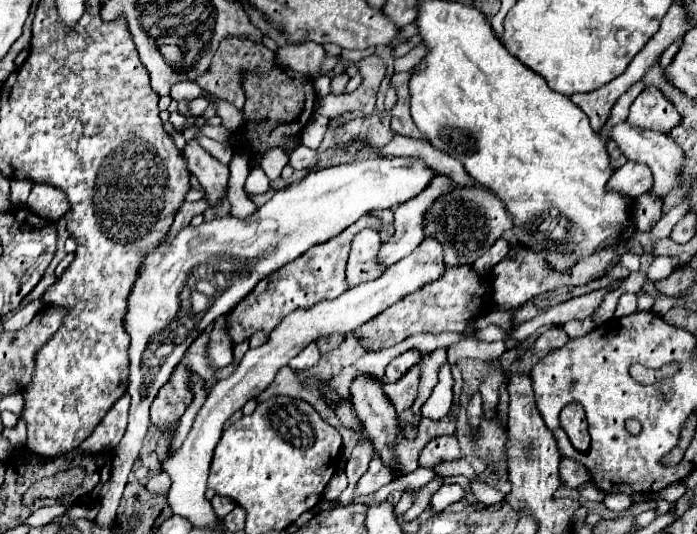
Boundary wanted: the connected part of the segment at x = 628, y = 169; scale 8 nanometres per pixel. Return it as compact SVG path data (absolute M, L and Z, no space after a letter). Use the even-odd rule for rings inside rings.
M626 162L622 168L618 168L614 172L608 186L612 190L626 194L626 196L638 198L638 196L648 194L652 190L652 172L648 170L646 164Z

